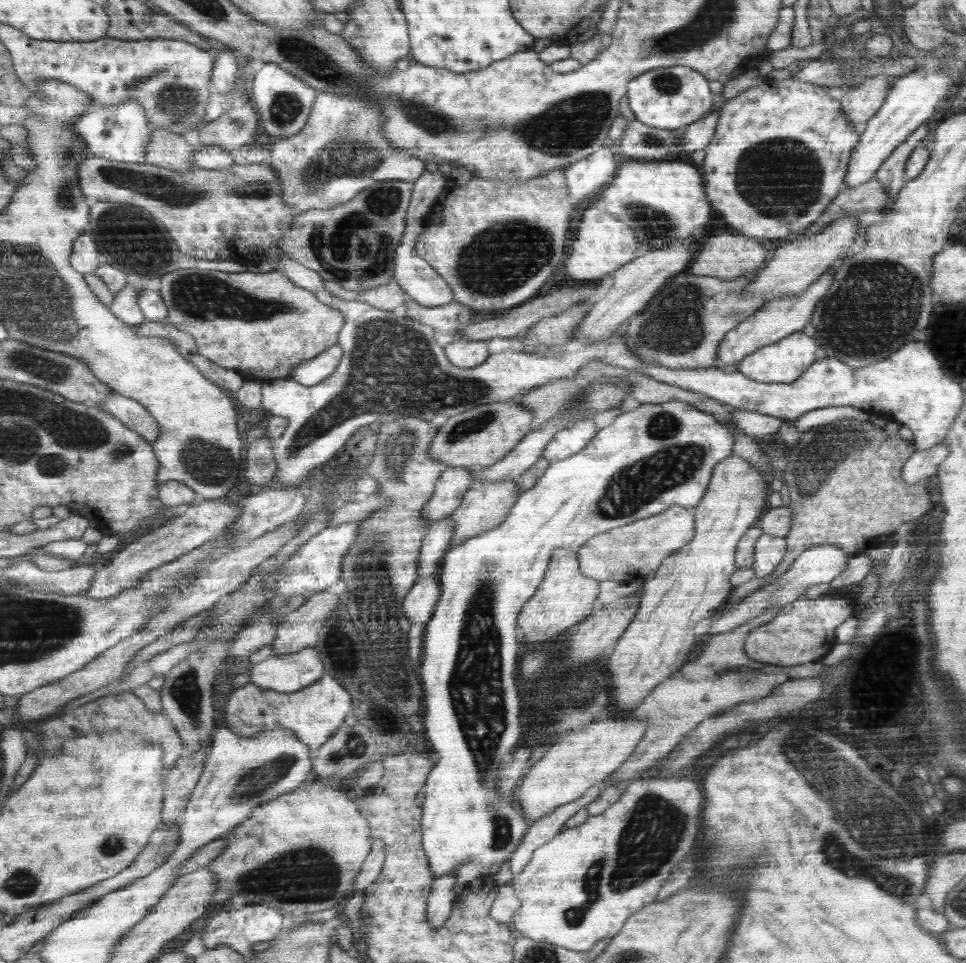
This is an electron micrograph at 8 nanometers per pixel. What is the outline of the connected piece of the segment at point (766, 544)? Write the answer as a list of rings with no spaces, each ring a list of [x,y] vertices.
[[[762,533],[757,540],[757,558],[754,563],[755,576],[766,577],[782,562],[787,549],[787,540],[784,537]]]

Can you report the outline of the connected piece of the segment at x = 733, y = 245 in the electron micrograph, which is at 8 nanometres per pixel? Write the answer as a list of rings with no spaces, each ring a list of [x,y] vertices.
[[[716,232],[714,236],[703,239],[700,248],[686,271],[693,276],[712,276],[720,280],[736,280],[740,276],[758,271],[769,254],[769,250],[756,239],[738,234],[722,234],[722,232]]]

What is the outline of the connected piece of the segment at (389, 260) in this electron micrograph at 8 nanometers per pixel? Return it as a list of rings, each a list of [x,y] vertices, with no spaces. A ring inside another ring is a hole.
[[[383,180],[366,187],[360,195],[348,203],[326,210],[310,210],[296,217],[291,230],[281,240],[281,248],[293,261],[316,272],[323,281],[334,280],[346,289],[369,291],[388,284],[395,270],[394,250],[405,236],[404,214],[410,202],[410,182],[406,180]]]

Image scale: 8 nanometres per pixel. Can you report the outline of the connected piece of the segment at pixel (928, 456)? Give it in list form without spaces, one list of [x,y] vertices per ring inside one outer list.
[[[942,442],[928,450],[919,450],[910,455],[904,466],[904,481],[908,485],[922,484],[936,474],[940,463],[948,454],[948,446]]]

